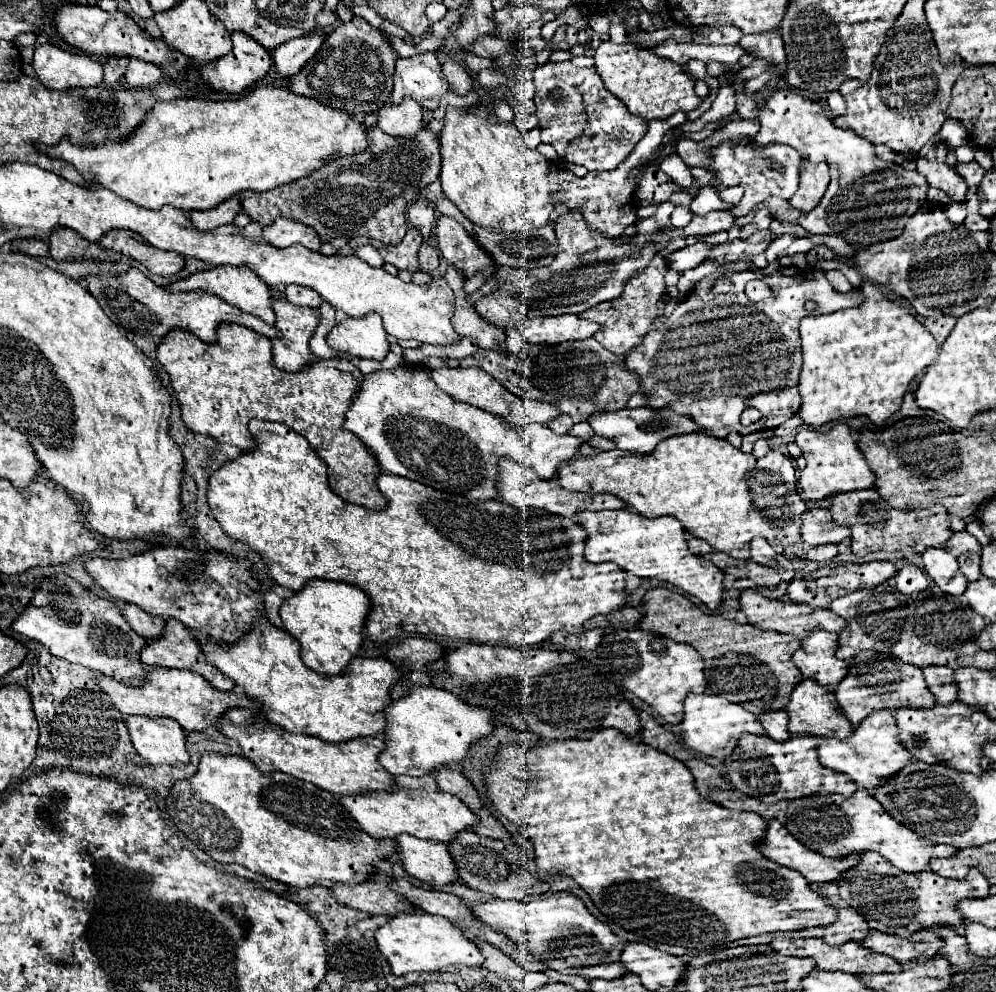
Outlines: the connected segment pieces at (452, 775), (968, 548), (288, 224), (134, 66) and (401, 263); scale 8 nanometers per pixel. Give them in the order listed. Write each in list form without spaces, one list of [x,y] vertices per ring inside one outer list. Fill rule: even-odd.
[[[448,766],[440,768],[440,770],[434,770],[432,772],[438,788],[442,792],[450,792],[454,796],[458,796],[474,814],[482,814],[484,812],[484,804],[478,796],[478,792],[474,790],[474,786],[464,778],[462,772],[458,770],[450,770]]]
[[[954,532],[942,546],[946,552],[954,554],[954,556],[960,556],[964,552],[980,552],[980,544],[974,536],[970,536],[968,532]]]
[[[276,218],[272,224],[264,226],[262,236],[268,244],[272,244],[276,248],[288,248],[298,242],[298,244],[304,244],[306,248],[318,252],[322,246],[318,234],[310,226],[304,226],[300,222],[288,220],[288,218]]]
[[[130,62],[124,76],[130,88],[150,88],[162,80],[162,70],[148,62]]]
[[[408,228],[404,240],[398,246],[382,246],[380,242],[374,242],[374,246],[380,250],[382,258],[388,264],[394,264],[398,270],[408,270],[408,272],[416,272],[418,270],[418,248],[422,244],[422,234],[418,228]]]

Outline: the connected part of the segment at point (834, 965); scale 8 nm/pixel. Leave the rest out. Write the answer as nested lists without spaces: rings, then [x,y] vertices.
[[[796,938],[796,940],[790,940],[792,942],[792,950],[794,954],[798,952],[800,956],[808,956],[812,952],[812,958],[816,960],[816,966],[820,970],[840,970],[840,972],[850,972],[850,974],[870,974],[870,972],[900,972],[902,966],[894,960],[894,958],[888,958],[888,956],[882,956],[882,954],[876,954],[864,946],[860,946],[858,942],[844,942],[840,946],[830,946],[830,944],[824,944],[820,938]]]

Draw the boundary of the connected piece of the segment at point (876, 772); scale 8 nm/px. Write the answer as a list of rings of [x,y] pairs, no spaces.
[[[876,710],[868,714],[868,718],[864,718],[864,722],[860,722],[854,728],[854,734],[844,740],[820,738],[820,742],[822,742],[818,746],[820,764],[836,772],[848,774],[858,786],[866,786],[866,788],[884,784],[886,778],[896,774],[900,768],[904,768],[912,760],[910,752],[902,746],[898,738],[894,714],[890,710]]]

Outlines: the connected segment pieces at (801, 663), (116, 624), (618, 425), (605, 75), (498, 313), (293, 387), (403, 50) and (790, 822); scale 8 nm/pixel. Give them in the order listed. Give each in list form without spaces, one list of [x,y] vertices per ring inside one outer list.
[[[814,630],[810,638],[794,652],[792,662],[800,668],[804,678],[814,678],[820,684],[836,686],[848,672],[848,664],[834,656],[838,634]]]
[[[68,574],[46,578],[46,590],[42,584],[32,602],[12,622],[12,630],[38,640],[58,658],[82,664],[128,686],[138,686],[144,676],[144,666],[138,656],[146,646],[146,640],[128,626],[114,600],[94,596]]]
[[[624,408],[624,410],[612,412],[612,414],[596,414],[596,418],[588,418],[588,424],[592,426],[594,434],[612,440],[616,444],[616,448],[628,450],[628,452],[638,452],[638,454],[652,452],[656,448],[656,444],[668,436],[700,430],[688,416],[674,414],[672,410],[652,410],[652,408],[634,408],[634,410]]]
[[[602,40],[594,54],[594,66],[604,80],[604,86],[616,98],[620,98],[632,114],[644,120],[660,120],[672,116],[678,110],[690,112],[702,102],[702,98],[696,96],[694,82],[684,72],[684,68],[676,62],[670,62],[668,58],[658,56],[652,48],[640,48],[630,42],[616,44],[612,40]]]
[[[568,210],[568,214],[558,216],[554,230],[558,252],[550,266],[534,268],[520,278],[516,268],[500,266],[494,270],[490,278],[498,282],[496,290],[474,304],[482,318],[508,330],[516,328],[524,318],[580,314],[600,302],[614,300],[622,294],[628,278],[640,272],[662,248],[666,248],[672,236],[670,230],[658,230],[652,234],[652,242],[648,246],[640,246],[636,242],[638,236],[608,238],[598,230],[592,230],[578,210]]]
[[[222,322],[216,334],[218,342],[208,344],[194,338],[194,334],[184,328],[174,328],[156,348],[156,356],[168,372],[178,396],[186,426],[192,432],[250,450],[250,418],[284,422],[294,432],[302,434],[312,450],[326,462],[330,488],[340,498],[372,510],[384,508],[386,500],[374,484],[380,472],[376,458],[342,426],[344,416],[358,394],[358,376],[362,380],[360,370],[348,360],[316,360],[292,374],[278,370],[272,364],[270,340],[266,336],[232,322]]]
[[[386,36],[388,42],[394,46],[398,58],[408,58],[408,56],[414,56],[414,54],[419,54],[416,52],[416,48],[412,44],[406,44],[402,38],[396,38],[396,36]]]
[[[854,792],[852,796],[824,796],[818,798],[816,804],[804,806],[802,810],[796,810],[786,816],[784,826],[788,832],[798,838],[806,848],[822,854],[822,856],[834,856],[842,858],[850,852],[864,852],[872,850],[882,854],[892,866],[904,870],[904,872],[922,872],[928,870],[930,858],[948,858],[956,854],[956,848],[944,846],[944,844],[932,844],[896,822],[886,810],[882,810],[880,802],[876,802],[868,792]]]

